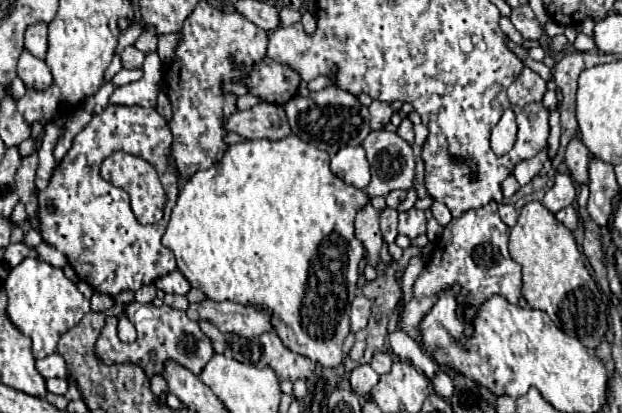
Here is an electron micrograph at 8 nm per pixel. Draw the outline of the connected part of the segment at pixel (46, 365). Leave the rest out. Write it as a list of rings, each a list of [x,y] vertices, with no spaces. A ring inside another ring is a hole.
[[[53,353],[53,355],[45,357],[45,359],[39,359],[39,361],[35,363],[35,367],[37,367],[37,371],[39,371],[45,379],[49,379],[49,377],[59,377],[59,379],[65,379],[65,381],[73,383],[73,379],[71,379],[71,375],[69,375],[69,369],[67,369],[67,363],[65,363],[65,359],[63,359],[59,353]]]

